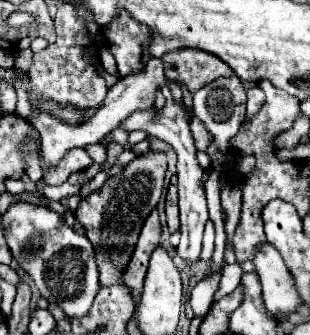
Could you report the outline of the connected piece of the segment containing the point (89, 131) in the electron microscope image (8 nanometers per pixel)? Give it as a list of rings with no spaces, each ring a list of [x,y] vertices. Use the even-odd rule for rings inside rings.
[[[150,59],[146,63],[146,67],[138,73],[132,73],[128,77],[122,77],[114,87],[108,89],[108,95],[104,97],[104,101],[94,107],[94,109],[86,109],[82,115],[80,123],[66,123],[62,119],[56,119],[54,115],[36,115],[36,119],[32,119],[32,111],[28,107],[28,99],[26,93],[20,91],[18,93],[18,105],[16,105],[16,113],[30,119],[40,135],[42,141],[42,159],[46,163],[46,167],[56,167],[64,153],[74,149],[74,147],[84,147],[84,145],[92,145],[92,143],[100,143],[108,133],[112,133],[116,127],[120,127],[132,113],[136,111],[144,111],[154,107],[154,99],[156,99],[156,91],[162,89],[164,85],[168,85],[168,79],[164,77],[164,65],[160,59]]]

